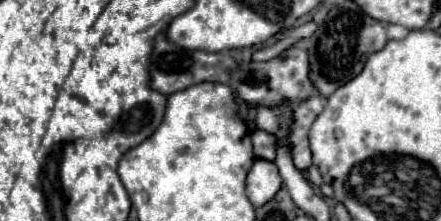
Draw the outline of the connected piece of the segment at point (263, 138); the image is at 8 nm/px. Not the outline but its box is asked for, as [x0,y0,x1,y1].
[252,129,278,161]

